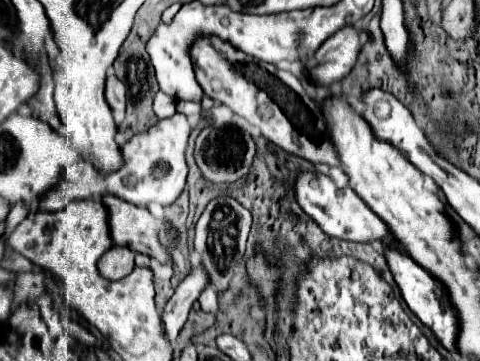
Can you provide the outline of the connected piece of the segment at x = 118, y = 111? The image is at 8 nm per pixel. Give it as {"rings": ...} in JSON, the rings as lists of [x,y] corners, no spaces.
{"rings":[[[109,73],[107,75],[107,85],[105,85],[105,99],[107,99],[107,103],[113,111],[113,117],[115,117],[117,125],[121,125],[123,119],[125,119],[125,103],[127,103],[125,93],[127,91],[125,91],[123,83],[113,73]]]}

